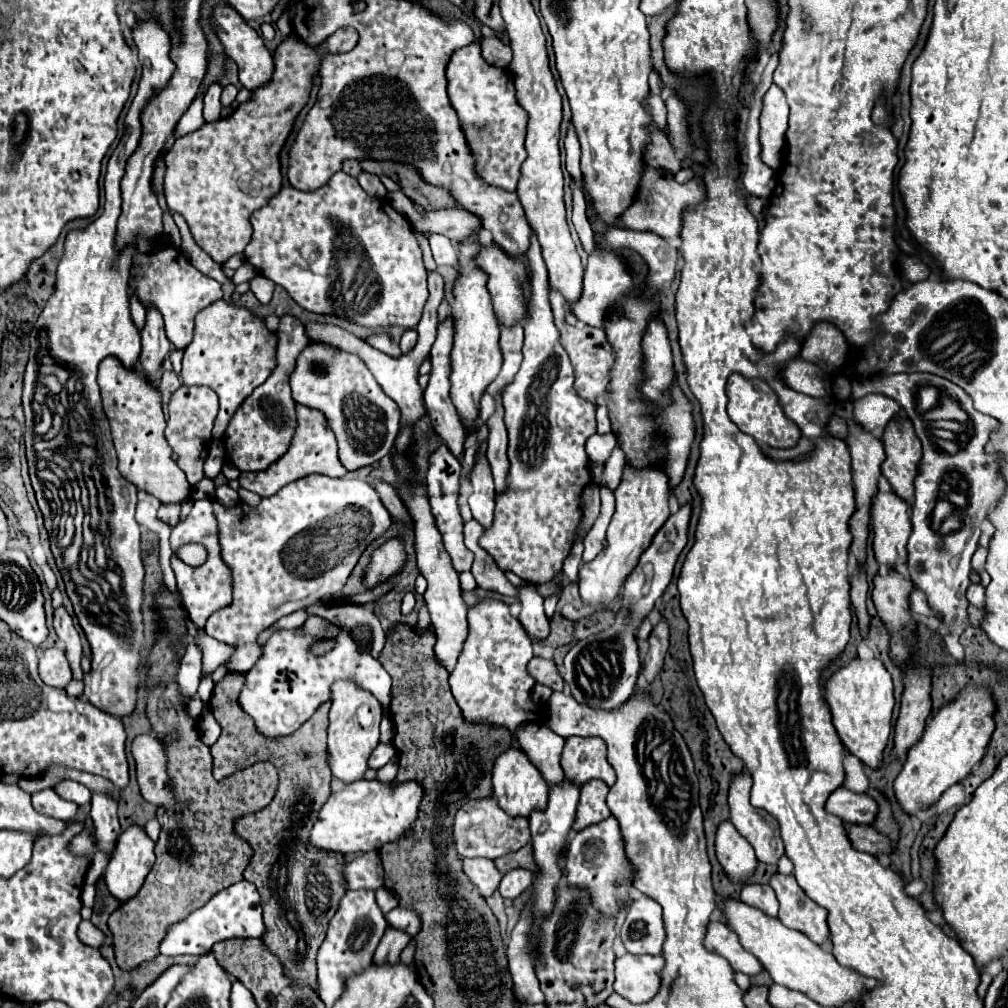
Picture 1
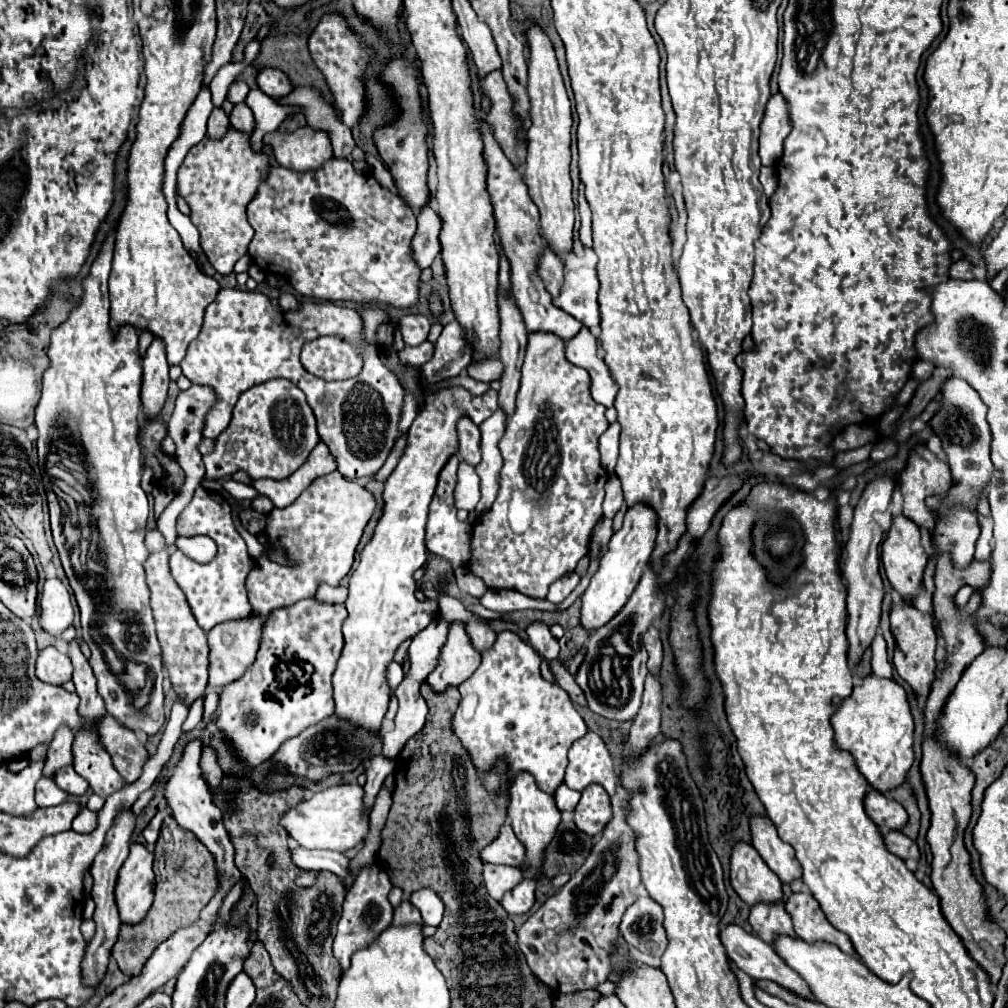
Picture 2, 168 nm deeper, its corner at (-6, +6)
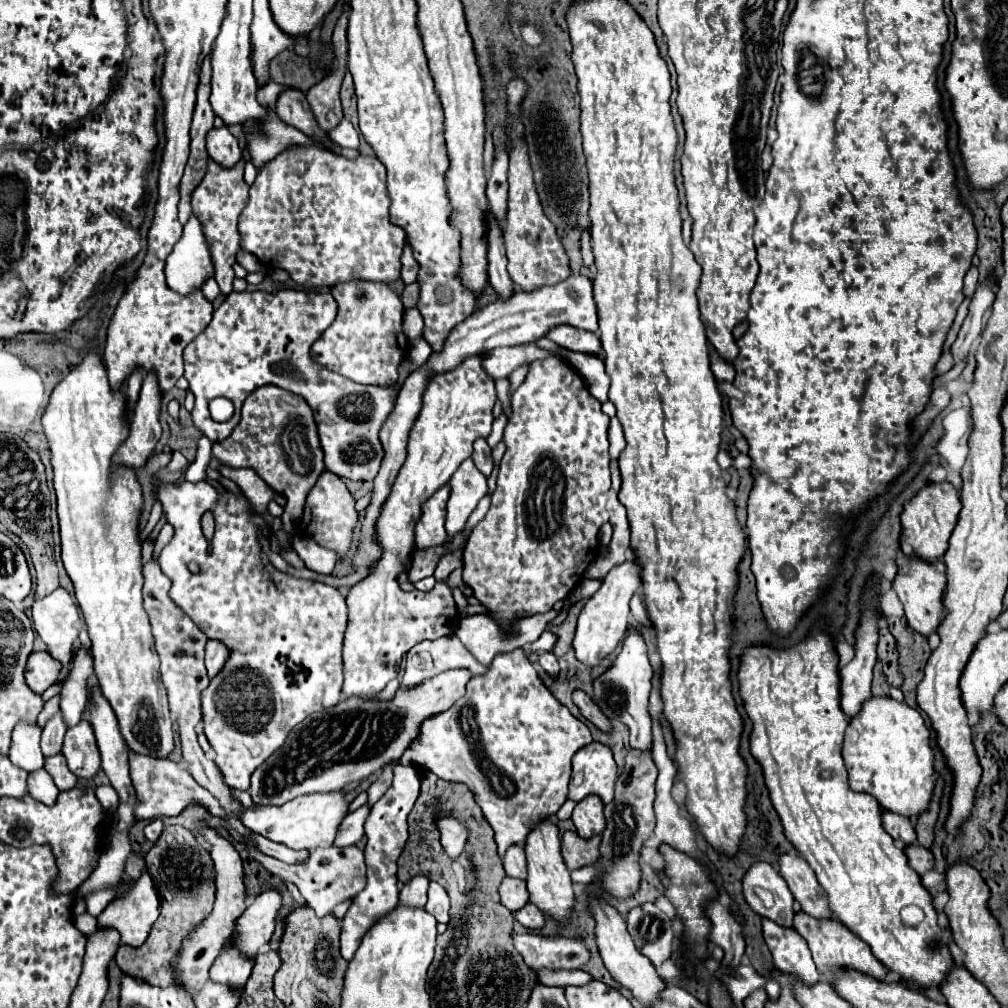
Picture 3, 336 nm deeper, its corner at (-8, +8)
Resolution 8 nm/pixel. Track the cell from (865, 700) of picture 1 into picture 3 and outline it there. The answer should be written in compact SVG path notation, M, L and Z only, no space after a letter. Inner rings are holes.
M872 696L868 698L860 712L850 718L848 728L844 732L844 744L842 744L842 756L844 766L848 768L848 786L856 792L868 792L872 794L882 808L892 810L902 816L918 816L928 808L932 788L934 788L934 752L930 748L930 730L924 724L924 718L918 710L908 706L906 702L898 702L890 696Z

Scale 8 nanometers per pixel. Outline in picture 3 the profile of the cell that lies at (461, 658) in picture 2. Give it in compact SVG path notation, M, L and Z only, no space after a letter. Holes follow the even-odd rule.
M466 668L448 670L440 676L424 680L424 684L418 684L414 688L398 688L394 700L382 702L382 700L360 700L360 698L348 698L344 702L338 702L336 706L308 716L304 722L300 722L290 734L288 740L252 774L252 786L250 794L256 804L284 804L296 796L310 794L310 792L330 792L330 790L342 790L350 782L360 782L362 778L378 772L384 764L398 760L404 750L416 740L420 734L420 724L434 714L440 714L448 710L458 698L466 692L466 682L472 676L468 676Z

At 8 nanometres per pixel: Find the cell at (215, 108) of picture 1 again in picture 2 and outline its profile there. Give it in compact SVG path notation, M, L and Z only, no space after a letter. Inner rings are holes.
M216 108L212 114L210 114L210 118L208 118L208 132L206 132L206 136L208 138L212 138L212 140L220 140L220 138L224 138L224 134L228 132L228 116L224 114L224 110L222 108Z

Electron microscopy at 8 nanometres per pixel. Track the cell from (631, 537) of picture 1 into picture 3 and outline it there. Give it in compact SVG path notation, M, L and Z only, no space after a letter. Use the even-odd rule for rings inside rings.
M628 548L628 556L624 560L624 564L616 564L616 568L612 568L600 590L584 604L580 616L578 616L578 628L576 628L576 638L572 642L574 650L576 650L576 658L582 660L588 668L598 664L606 654L610 654L620 640L626 634L626 626L628 626L628 614L630 614L630 598L634 596L634 592L642 586L642 574L640 574L640 564L636 560L636 554L632 552L632 548Z

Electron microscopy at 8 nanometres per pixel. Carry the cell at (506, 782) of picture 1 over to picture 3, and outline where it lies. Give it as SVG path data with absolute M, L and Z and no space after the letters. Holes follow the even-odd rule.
M548 818L540 820L532 832L528 832L528 840L524 844L526 850L526 860L528 860L528 892L530 892L530 902L536 904L544 914L554 916L556 920L564 920L574 904L574 890L572 890L572 880L570 872L562 862L560 854L560 830L558 826Z

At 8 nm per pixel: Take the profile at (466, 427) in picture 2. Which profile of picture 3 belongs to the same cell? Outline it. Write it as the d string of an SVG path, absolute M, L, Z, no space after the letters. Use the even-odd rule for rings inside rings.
M484 438L476 440L476 444L474 444L474 452L472 452L472 460L474 460L474 464L476 464L476 468L478 468L480 472L484 472L486 476L490 476L494 462L492 462L490 448L488 448L488 444L486 444Z

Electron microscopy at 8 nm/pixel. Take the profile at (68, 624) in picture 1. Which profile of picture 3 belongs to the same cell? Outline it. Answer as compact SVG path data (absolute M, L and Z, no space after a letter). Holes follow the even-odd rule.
M82 718L82 722L74 728L68 728L64 736L62 754L66 756L70 770L78 778L94 778L102 770L92 724L88 724L86 718Z

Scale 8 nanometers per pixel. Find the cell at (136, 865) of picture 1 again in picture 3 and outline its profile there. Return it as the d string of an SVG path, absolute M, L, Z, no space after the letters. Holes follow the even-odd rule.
M144 870L144 876L136 880L124 896L118 896L98 916L98 926L112 926L120 932L120 944L140 946L150 934L152 924L160 914L160 896L152 878Z

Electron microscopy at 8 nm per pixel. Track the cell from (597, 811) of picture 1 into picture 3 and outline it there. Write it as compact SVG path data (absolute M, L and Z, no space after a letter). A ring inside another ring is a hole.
M586 796L584 800L580 800L572 812L572 822L582 838L602 834L606 826L602 800L598 796Z

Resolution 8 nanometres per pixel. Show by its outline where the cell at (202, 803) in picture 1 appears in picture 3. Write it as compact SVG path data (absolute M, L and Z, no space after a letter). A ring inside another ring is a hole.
M168 826L146 854L146 870L152 876L160 894L160 916L154 922L148 940L140 948L118 948L116 962L120 970L132 978L144 980L154 986L172 986L174 978L168 962L180 948L182 938L188 936L188 932L212 912L214 866L210 854L198 846L198 840L190 830L182 826Z

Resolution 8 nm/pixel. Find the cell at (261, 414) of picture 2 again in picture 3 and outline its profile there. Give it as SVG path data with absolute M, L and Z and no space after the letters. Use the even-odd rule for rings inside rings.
M256 388L242 406L240 424L226 440L212 444L212 456L224 466L254 468L274 492L286 496L288 502L282 514L284 528L276 536L280 540L280 548L288 548L288 536L296 534L296 524L302 516L306 494L324 472L324 456L318 440L314 412L308 402L284 388Z

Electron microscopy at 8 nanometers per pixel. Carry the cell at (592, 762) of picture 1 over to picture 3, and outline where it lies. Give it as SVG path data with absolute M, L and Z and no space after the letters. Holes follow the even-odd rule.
M600 742L586 744L572 758L572 784L568 798L580 802L584 796L596 794L608 804L614 798L616 774L618 768L612 750Z

